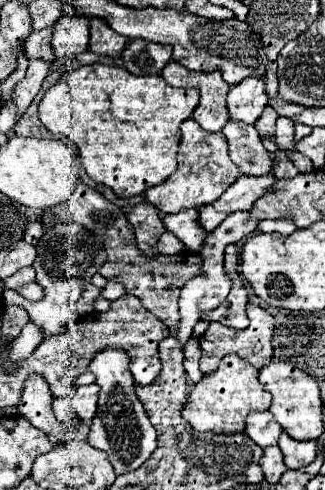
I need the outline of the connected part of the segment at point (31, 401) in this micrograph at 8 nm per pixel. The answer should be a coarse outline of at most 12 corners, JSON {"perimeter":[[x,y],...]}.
{"perimeter":[[44,377],[24,381],[18,413],[46,431],[54,443],[68,441],[78,425],[60,425]]}

